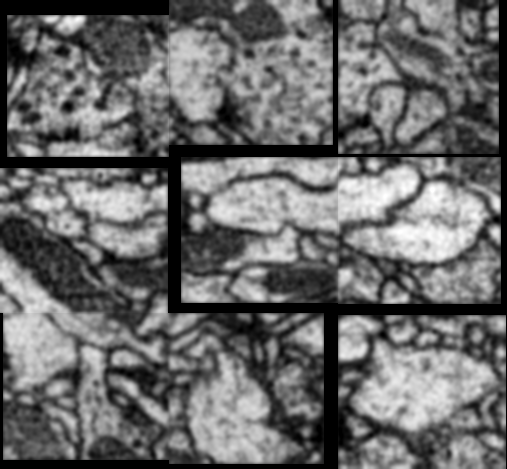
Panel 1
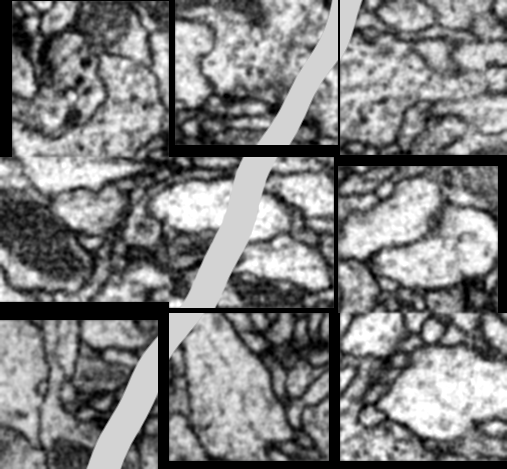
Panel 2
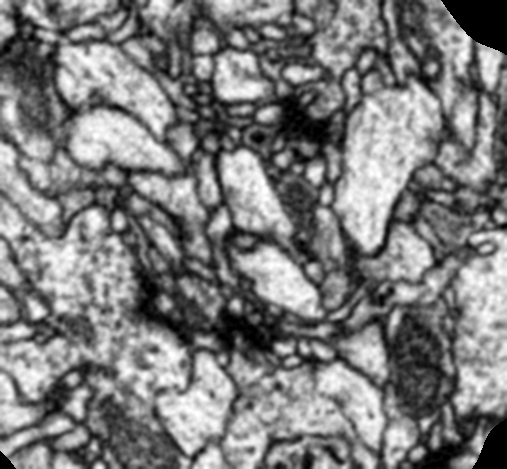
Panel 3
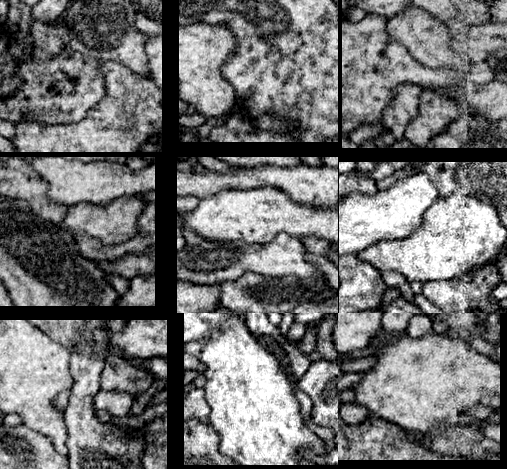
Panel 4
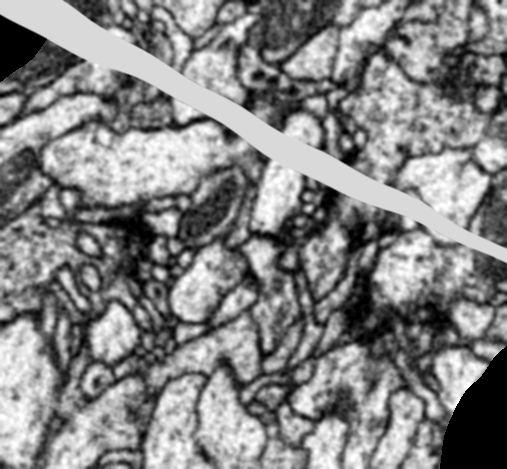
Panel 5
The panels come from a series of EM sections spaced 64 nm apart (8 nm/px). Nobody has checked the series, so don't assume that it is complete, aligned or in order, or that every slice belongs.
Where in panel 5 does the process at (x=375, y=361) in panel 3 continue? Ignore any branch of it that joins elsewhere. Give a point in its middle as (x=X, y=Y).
(x=312, y=61)

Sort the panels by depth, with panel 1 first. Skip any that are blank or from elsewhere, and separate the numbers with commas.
1, 4, 2, 3, 5

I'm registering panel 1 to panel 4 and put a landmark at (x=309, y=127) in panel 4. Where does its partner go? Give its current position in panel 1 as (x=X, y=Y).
(x=294, y=130)

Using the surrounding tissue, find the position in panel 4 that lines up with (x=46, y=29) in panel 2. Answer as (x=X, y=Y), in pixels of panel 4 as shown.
(x=31, y=25)

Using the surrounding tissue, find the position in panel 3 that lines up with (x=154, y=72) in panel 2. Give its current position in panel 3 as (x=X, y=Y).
(x=216, y=418)

